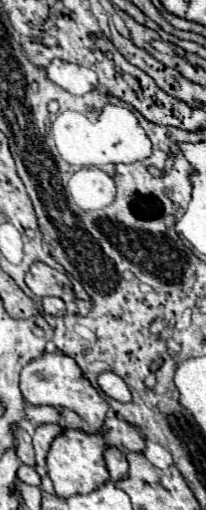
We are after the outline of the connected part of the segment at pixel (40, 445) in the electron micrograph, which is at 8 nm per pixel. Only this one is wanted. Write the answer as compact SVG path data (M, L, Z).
M41 424L35 428L33 434L33 448L35 448L35 460L37 468L45 468L45 456L51 448L51 442L55 436L59 436L65 428L61 424Z

